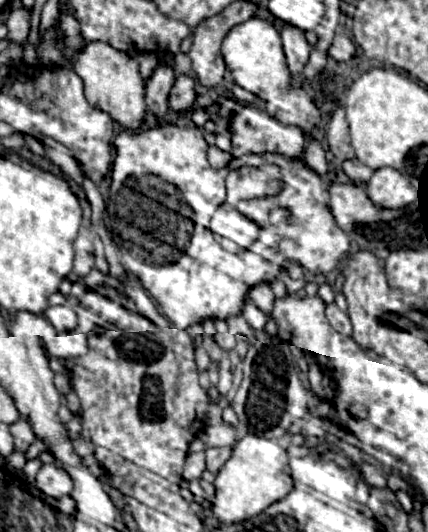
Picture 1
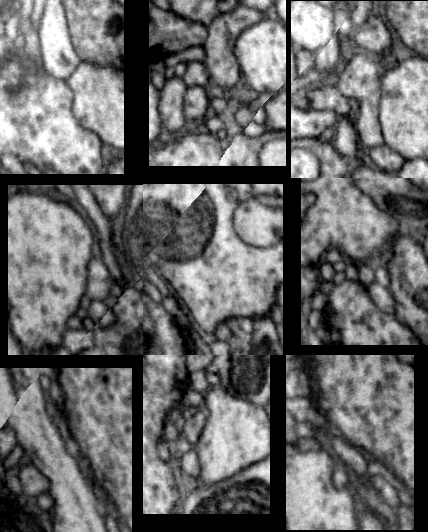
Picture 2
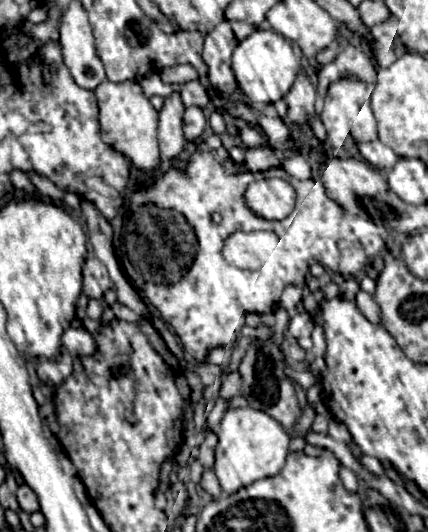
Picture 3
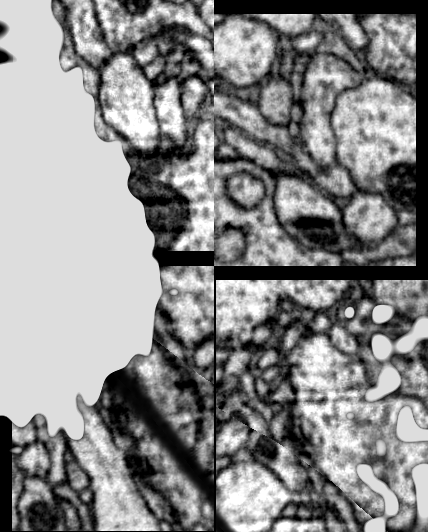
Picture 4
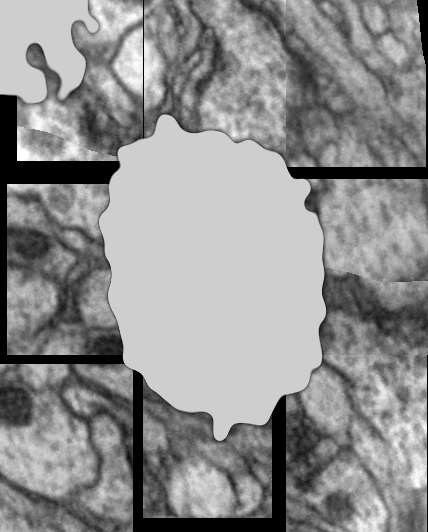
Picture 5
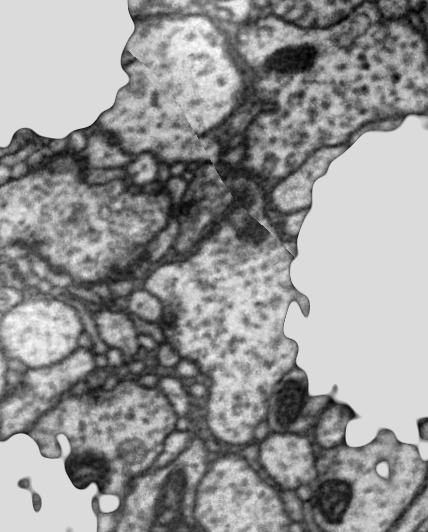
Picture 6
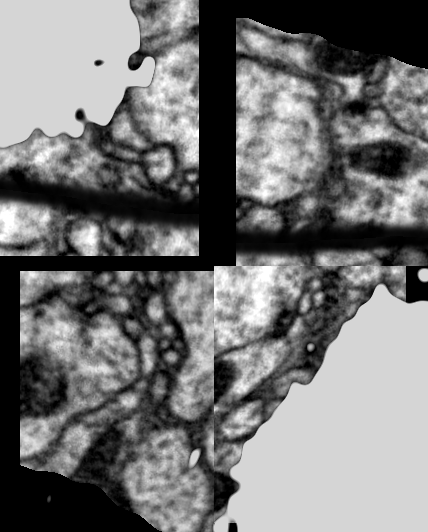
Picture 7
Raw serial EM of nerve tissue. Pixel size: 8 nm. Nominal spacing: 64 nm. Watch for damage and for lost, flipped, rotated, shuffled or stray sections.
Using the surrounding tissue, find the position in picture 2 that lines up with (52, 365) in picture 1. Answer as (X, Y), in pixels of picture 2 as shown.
(15, 390)

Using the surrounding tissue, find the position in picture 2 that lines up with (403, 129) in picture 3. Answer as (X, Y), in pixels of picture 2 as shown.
(411, 133)

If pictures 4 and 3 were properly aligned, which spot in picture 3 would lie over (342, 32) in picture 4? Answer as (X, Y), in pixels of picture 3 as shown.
(364, 45)

